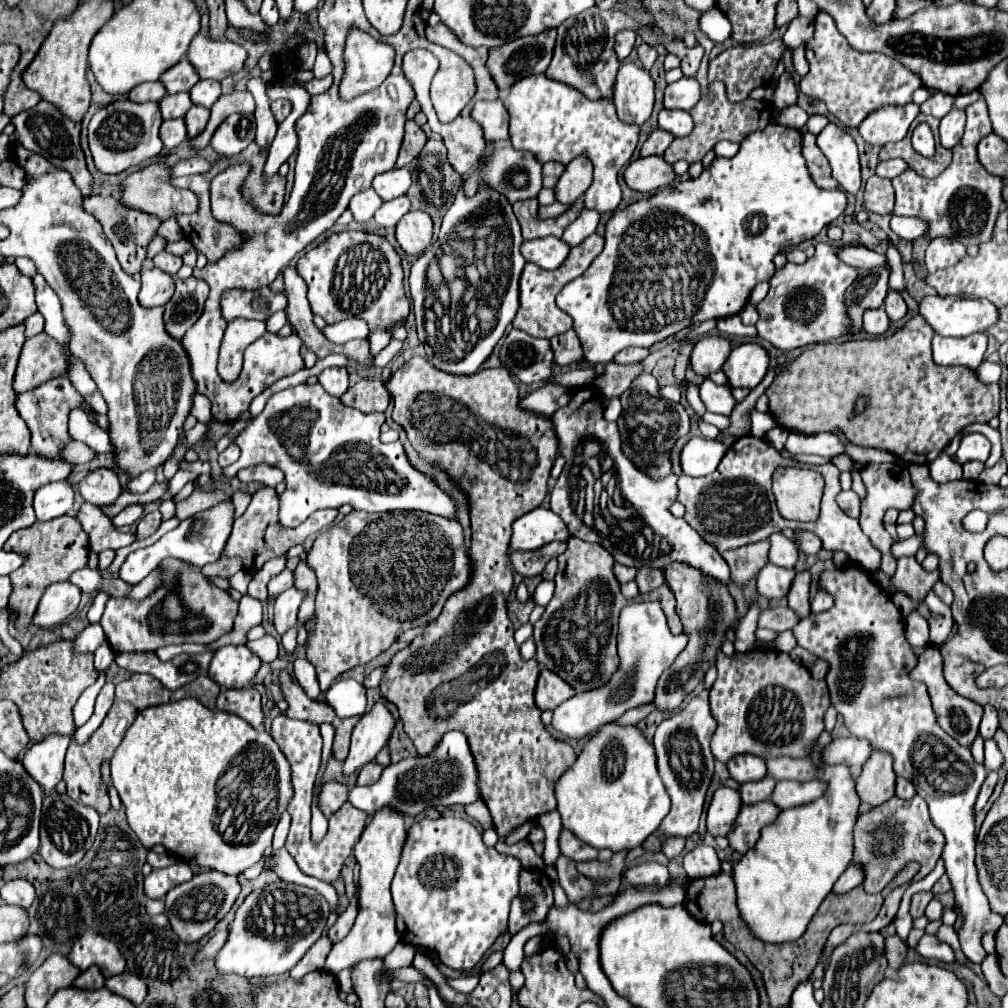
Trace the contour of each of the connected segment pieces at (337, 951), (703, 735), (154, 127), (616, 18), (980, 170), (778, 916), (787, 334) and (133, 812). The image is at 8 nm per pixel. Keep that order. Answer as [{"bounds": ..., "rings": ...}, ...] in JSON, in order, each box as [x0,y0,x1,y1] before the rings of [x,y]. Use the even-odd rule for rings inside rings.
[{"bounds":[324,808,406,974],"rings":[[[382,808],[366,826],[366,830],[362,832],[356,848],[354,848],[354,856],[360,864],[360,906],[358,906],[358,918],[354,922],[354,928],[350,930],[350,934],[336,942],[330,950],[330,954],[326,956],[326,964],[324,970],[338,974],[344,968],[354,966],[358,960],[366,960],[366,958],[382,958],[388,952],[394,950],[394,946],[400,942],[398,930],[396,930],[396,910],[392,904],[392,896],[390,896],[390,882],[394,878],[394,872],[400,864],[400,856],[402,856],[402,848],[406,844],[406,826],[404,826],[404,818],[402,814],[390,810],[390,808]]]},{"bounds":[644,690,716,852],"rings":[[[702,690],[694,696],[688,706],[660,722],[654,734],[654,750],[656,750],[656,764],[658,774],[666,786],[666,792],[672,798],[672,810],[660,824],[658,832],[644,842],[644,848],[650,852],[660,852],[662,840],[668,836],[692,836],[698,830],[698,820],[704,806],[704,794],[708,790],[710,778],[714,774],[714,756],[710,752],[710,738],[716,730],[716,720],[710,714],[708,706],[708,690]]]},{"bounds":[88,100,162,174],"rings":[[[118,100],[98,110],[88,126],[88,144],[96,170],[102,174],[120,174],[152,156],[158,156],[162,150],[162,140],[158,136],[160,124],[162,116],[156,102],[136,104],[132,100]]]},{"bounds":[546,6,634,100],"rings":[[[596,6],[580,12],[580,16],[568,18],[558,28],[554,46],[554,58],[546,70],[546,76],[564,84],[572,84],[590,100],[612,98],[612,86],[620,62],[614,54],[614,34],[622,28],[634,28],[634,20],[622,12],[602,12]]]},{"bounds":[892,98,1002,246],"rings":[[[980,98],[966,108],[966,130],[962,140],[954,146],[954,158],[950,166],[936,178],[922,178],[912,168],[892,180],[896,190],[896,206],[894,214],[900,216],[918,216],[930,224],[930,232],[926,236],[938,238],[948,236],[952,240],[960,240],[964,246],[982,244],[992,238],[994,222],[1002,204],[1002,180],[984,170],[984,166],[976,158],[978,142],[992,132],[992,124],[988,118],[986,100]]]},{"bounds":[732,732,860,944],"rings":[[[822,732],[816,748],[810,752],[818,768],[818,780],[828,784],[824,796],[812,804],[782,810],[778,820],[762,830],[756,846],[734,864],[732,876],[738,890],[740,914],[752,934],[764,942],[780,944],[798,940],[822,900],[852,862],[852,832],[860,798],[848,766],[828,766],[822,762],[822,750],[830,742],[830,734]]]},{"bounds":[756,242,858,350],"rings":[[[818,242],[816,254],[804,264],[786,264],[770,278],[768,296],[756,306],[760,322],[756,322],[760,338],[778,350],[794,350],[808,344],[832,342],[846,334],[848,316],[844,314],[844,290],[856,280],[858,270],[838,258],[838,246]]]},{"bounds":[110,698,292,874],"rings":[[[182,698],[142,710],[110,760],[110,772],[112,784],[126,808],[128,824],[146,848],[162,844],[186,862],[228,874],[240,874],[262,858],[264,850],[272,844],[276,820],[292,798],[290,764],[272,736],[266,730],[252,728],[236,714],[210,710],[196,698]],[[264,804],[268,812],[254,814]]]}]

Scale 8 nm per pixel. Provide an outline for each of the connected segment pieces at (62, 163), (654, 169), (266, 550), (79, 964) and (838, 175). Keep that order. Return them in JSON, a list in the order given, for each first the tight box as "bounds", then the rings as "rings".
[{"bounds":[12,100,92,196],"rings":[[[42,100],[38,106],[34,106],[28,112],[20,112],[18,116],[12,118],[12,124],[16,126],[16,138],[18,142],[30,150],[36,152],[40,156],[44,156],[46,160],[50,160],[56,168],[62,168],[66,172],[72,174],[74,184],[80,188],[80,192],[84,196],[90,194],[90,186],[92,186],[92,176],[86,168],[84,162],[84,152],[80,148],[80,124],[68,120],[64,114],[58,112],[58,108],[54,104],[48,104],[46,100]]]},{"bounds":[624,156,676,192],"rings":[[[662,156],[638,158],[630,162],[624,170],[624,182],[638,192],[650,192],[656,188],[664,188],[672,184],[676,178],[674,168]]]},{"bounds":[224,488,338,568],"rings":[[[262,488],[252,496],[252,502],[248,506],[248,510],[234,522],[232,534],[228,538],[228,548],[224,550],[224,556],[240,556],[244,560],[246,568],[262,568],[262,564],[282,552],[286,552],[288,548],[302,544],[306,536],[320,532],[322,528],[330,526],[336,518],[338,510],[334,508],[326,508],[326,510],[318,510],[314,512],[304,524],[300,524],[298,528],[280,528],[278,522],[278,494],[274,488]]]},{"bounds":[68,930,126,978],"rings":[[[88,930],[80,936],[80,940],[74,944],[72,952],[68,954],[68,960],[80,970],[98,966],[106,978],[120,974],[126,968],[126,960],[120,954],[120,950],[116,948],[116,944],[112,944],[112,940],[100,936],[92,930]]]},{"bounds":[816,124,860,194],"rings":[[[828,124],[816,140],[822,154],[828,158],[832,166],[832,176],[838,180],[840,188],[848,194],[856,194],[860,190],[860,164],[858,164],[858,148],[848,132],[838,128],[836,124]]]}]

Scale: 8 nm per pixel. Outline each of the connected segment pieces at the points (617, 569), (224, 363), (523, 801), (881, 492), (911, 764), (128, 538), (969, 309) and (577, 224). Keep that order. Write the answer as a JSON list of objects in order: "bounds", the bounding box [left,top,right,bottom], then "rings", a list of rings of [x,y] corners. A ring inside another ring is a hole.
[{"bounds":[612,564,636,584],"rings":[[[614,564],[614,566],[612,566],[612,572],[614,572],[614,576],[616,576],[616,580],[618,580],[620,584],[630,582],[630,580],[634,580],[634,576],[636,576],[636,570],[634,570],[634,568],[628,568],[628,566],[622,566],[622,564]]]},{"bounds":[218,318,266,382],"rings":[[[236,318],[228,322],[220,358],[218,358],[218,374],[222,378],[228,378],[228,382],[234,382],[242,370],[242,354],[244,350],[258,340],[266,332],[266,324],[260,320],[246,320]]]},{"bounds":[380,356,576,838],"rings":[[[414,356],[410,362],[406,362],[404,366],[400,366],[396,370],[396,374],[392,374],[392,378],[386,382],[386,388],[392,392],[394,396],[394,412],[392,412],[392,420],[398,422],[406,434],[408,434],[408,440],[412,442],[412,446],[418,450],[418,454],[434,464],[440,464],[442,468],[448,470],[448,474],[452,476],[452,480],[468,492],[470,496],[470,518],[472,518],[472,548],[470,548],[470,558],[472,558],[472,580],[470,584],[456,592],[452,598],[446,600],[440,616],[428,624],[422,632],[422,636],[418,634],[406,648],[398,650],[390,662],[386,664],[386,672],[382,674],[382,682],[380,682],[380,694],[382,698],[386,698],[388,702],[392,702],[396,708],[398,708],[398,714],[400,714],[400,720],[404,724],[404,730],[406,734],[410,736],[410,740],[414,742],[418,754],[426,754],[434,748],[434,744],[440,740],[442,734],[450,732],[450,730],[460,730],[468,736],[468,744],[472,748],[472,754],[474,754],[474,760],[476,760],[476,766],[478,766],[478,774],[480,774],[480,790],[482,790],[482,798],[484,802],[488,804],[490,812],[492,812],[492,820],[494,820],[494,828],[498,832],[500,838],[504,838],[508,832],[512,832],[514,828],[518,828],[520,824],[528,822],[528,820],[534,820],[536,816],[544,814],[544,812],[550,812],[556,808],[556,796],[554,796],[554,786],[556,782],[560,780],[560,776],[576,762],[576,752],[570,748],[568,742],[558,742],[554,740],[542,720],[540,720],[540,710],[536,708],[534,704],[534,688],[536,688],[536,680],[538,680],[538,674],[540,674],[540,666],[538,662],[526,662],[522,660],[520,656],[520,650],[514,642],[514,626],[506,614],[506,600],[508,600],[508,594],[512,592],[512,586],[514,586],[514,576],[512,576],[512,566],[510,566],[510,536],[512,536],[512,524],[514,520],[518,520],[520,516],[528,514],[530,510],[538,508],[546,494],[548,494],[548,478],[550,478],[550,470],[554,466],[554,458],[558,454],[558,440],[556,440],[556,434],[552,432],[552,420],[546,418],[546,416],[540,416],[536,412],[530,412],[530,410],[524,410],[520,408],[520,392],[518,392],[518,384],[514,380],[514,376],[504,368],[488,368],[488,370],[480,370],[476,376],[452,376],[452,374],[446,374],[438,368],[434,368],[426,358],[422,356]]]},{"bounds":[860,464,916,576],"rings":[[[866,464],[862,468],[862,480],[866,484],[866,490],[868,490],[868,496],[866,500],[862,500],[862,514],[860,514],[860,524],[862,524],[862,530],[864,534],[872,540],[872,546],[874,548],[880,548],[880,554],[882,554],[882,562],[880,562],[880,570],[886,574],[886,576],[892,576],[892,572],[896,570],[896,558],[892,554],[892,536],[884,530],[884,524],[882,524],[882,516],[888,508],[902,508],[902,510],[908,510],[912,508],[912,500],[916,500],[916,488],[912,488],[912,480],[908,476],[908,468],[900,466],[900,464]]]},{"bounds":[792,564,1004,962],"rings":[[[846,564],[842,568],[834,568],[832,572],[822,572],[820,588],[832,592],[834,608],[830,608],[828,612],[822,612],[822,614],[810,614],[810,616],[802,618],[796,624],[796,628],[792,628],[792,634],[798,642],[798,646],[806,648],[810,654],[820,656],[822,660],[828,662],[826,684],[830,690],[830,700],[832,700],[836,712],[844,718],[844,724],[850,730],[850,734],[856,738],[866,738],[872,744],[872,748],[892,754],[894,772],[898,776],[912,780],[918,794],[928,802],[932,822],[946,836],[946,846],[944,846],[942,858],[946,864],[946,874],[952,880],[956,904],[960,906],[960,910],[964,914],[964,928],[958,934],[962,952],[968,956],[968,960],[982,962],[986,958],[986,952],[980,944],[982,932],[997,931],[1004,924],[1002,916],[992,914],[992,910],[988,906],[988,898],[984,896],[980,882],[976,878],[976,866],[974,866],[976,834],[974,834],[972,808],[974,808],[976,796],[980,792],[980,786],[986,778],[986,768],[980,766],[978,762],[974,762],[968,748],[962,748],[954,738],[946,736],[946,732],[936,722],[926,684],[910,678],[910,672],[916,666],[918,656],[914,654],[912,646],[908,644],[908,640],[904,636],[904,618],[902,618],[900,610],[896,608],[896,604],[888,598],[888,592],[880,584],[876,584],[870,578],[870,574],[858,564]]]},{"bounds":[78,504,136,552],"rings":[[[84,504],[82,510],[78,512],[78,520],[84,526],[86,534],[90,536],[90,550],[94,550],[94,552],[102,552],[108,548],[118,550],[118,548],[124,548],[136,540],[134,534],[120,532],[110,522],[110,518],[96,506]]]},{"bounds":[920,296,998,336],"rings":[[[924,296],[920,316],[940,336],[968,336],[986,332],[998,320],[998,308],[988,300],[962,296]]]},{"bounds":[562,210,600,246],"rings":[[[592,210],[580,212],[580,216],[572,224],[568,224],[568,230],[564,230],[564,236],[562,236],[564,242],[568,242],[570,246],[580,244],[590,234],[594,234],[594,230],[598,226],[598,220],[600,220],[600,214],[596,214]]]}]

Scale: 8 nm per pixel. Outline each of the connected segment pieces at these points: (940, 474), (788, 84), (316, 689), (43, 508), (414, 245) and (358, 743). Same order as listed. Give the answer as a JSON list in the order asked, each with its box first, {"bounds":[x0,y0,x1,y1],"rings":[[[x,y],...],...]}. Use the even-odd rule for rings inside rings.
[{"bounds":[930,454,962,482],"rings":[[[940,454],[932,464],[930,464],[930,474],[936,482],[948,482],[948,480],[958,480],[962,478],[962,468],[960,464],[950,462],[948,454]]]},{"bounds":[772,72,798,110],"rings":[[[786,72],[778,80],[778,88],[774,92],[772,104],[774,104],[776,110],[782,110],[782,108],[788,108],[788,106],[796,104],[796,100],[798,100],[798,90],[796,90],[794,78],[792,78],[790,72]]]},{"bounds":[294,658,320,698],"rings":[[[296,658],[294,660],[294,678],[298,680],[298,684],[306,690],[306,694],[310,698],[320,696],[320,686],[318,686],[318,680],[316,680],[316,672],[306,658]]]},{"bounds":[34,480,74,520],"rings":[[[66,480],[46,484],[34,496],[34,512],[38,520],[52,520],[56,516],[64,516],[72,508],[72,504],[74,490]]]},{"bounds":[396,212,432,254],"rings":[[[408,212],[402,216],[400,224],[396,224],[396,240],[406,254],[420,254],[430,246],[432,240],[432,220],[426,212]]]},{"bounds":[342,704,394,776],"rings":[[[376,704],[372,712],[366,712],[360,722],[354,726],[350,754],[344,760],[342,772],[344,776],[358,774],[368,762],[376,758],[382,746],[388,742],[394,728],[392,714],[384,704]]]}]

